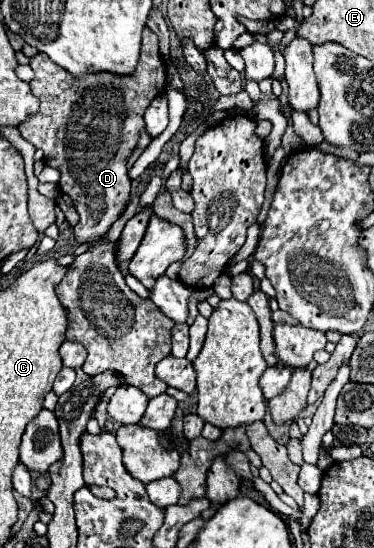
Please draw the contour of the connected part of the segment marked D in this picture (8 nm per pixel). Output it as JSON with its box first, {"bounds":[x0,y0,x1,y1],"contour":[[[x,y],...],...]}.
{"bounds":[20,27,166,243],"contour":[[[144,27],[144,37],[142,37],[142,51],[140,51],[140,63],[132,75],[120,75],[116,77],[114,73],[86,73],[82,77],[66,75],[66,69],[58,67],[56,63],[50,63],[48,55],[36,53],[30,57],[30,67],[34,71],[34,79],[30,81],[32,93],[40,99],[40,109],[38,115],[32,115],[24,123],[20,123],[20,133],[26,141],[30,141],[36,149],[44,151],[44,163],[60,171],[60,181],[58,189],[60,193],[66,193],[78,215],[80,221],[74,227],[76,243],[88,243],[100,239],[110,225],[120,217],[124,211],[128,199],[130,199],[130,177],[128,177],[128,167],[126,161],[132,155],[140,131],[144,129],[144,111],[152,103],[154,97],[162,95],[166,91],[166,61],[160,55],[158,49],[158,35]]]}

